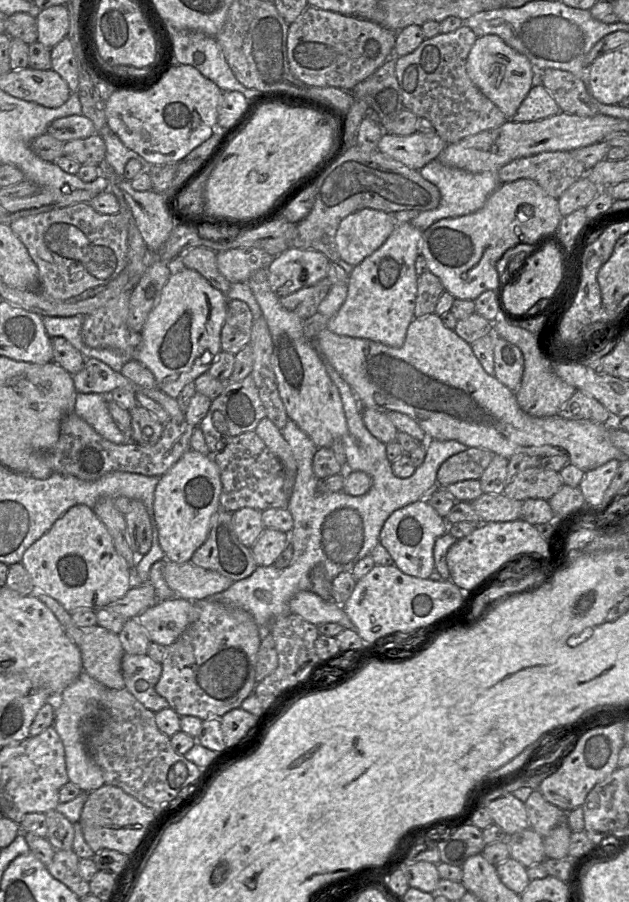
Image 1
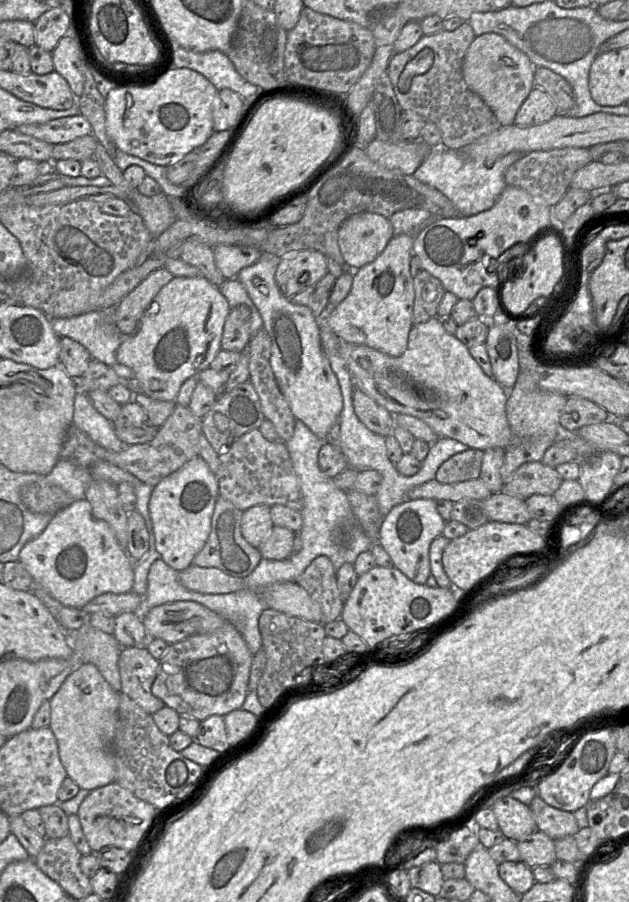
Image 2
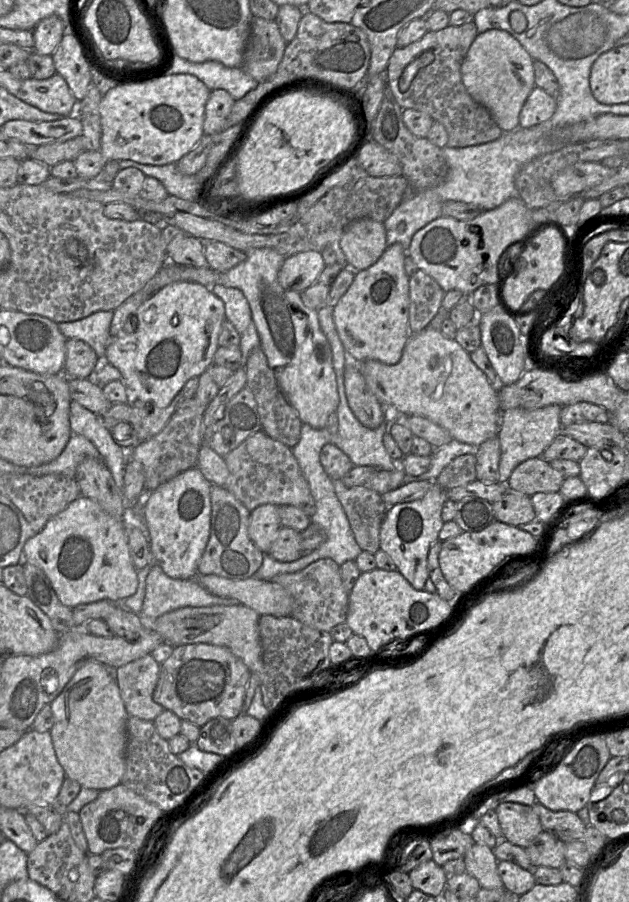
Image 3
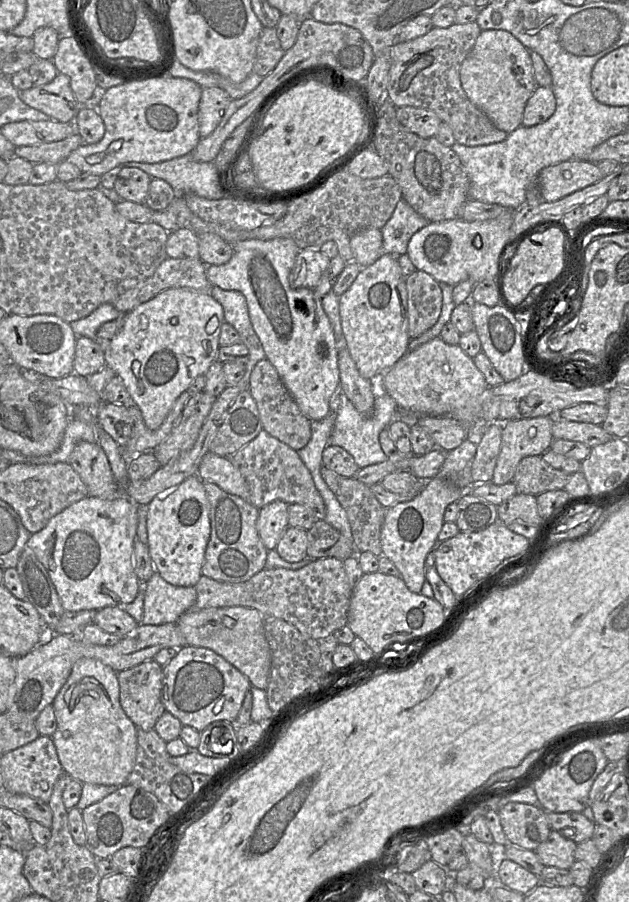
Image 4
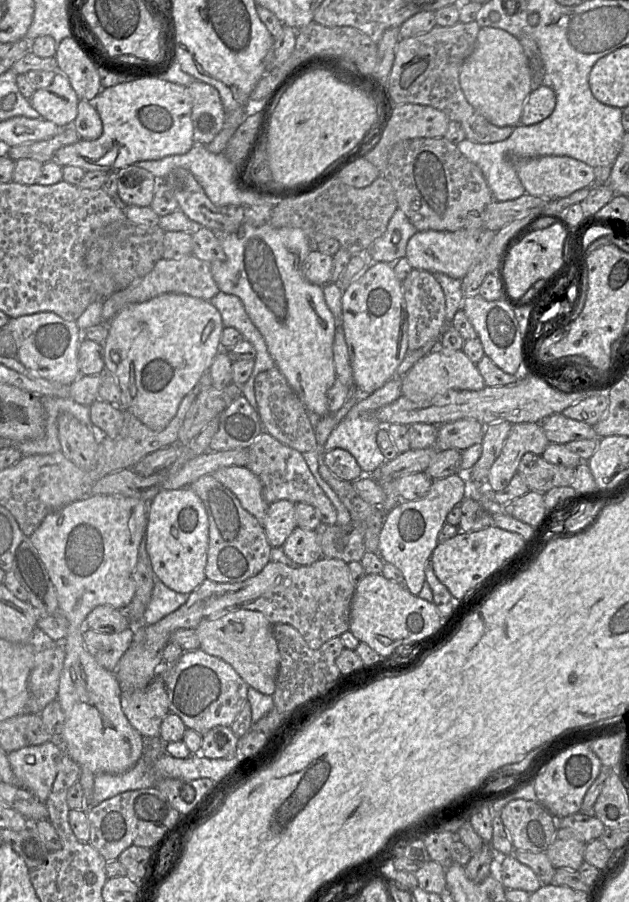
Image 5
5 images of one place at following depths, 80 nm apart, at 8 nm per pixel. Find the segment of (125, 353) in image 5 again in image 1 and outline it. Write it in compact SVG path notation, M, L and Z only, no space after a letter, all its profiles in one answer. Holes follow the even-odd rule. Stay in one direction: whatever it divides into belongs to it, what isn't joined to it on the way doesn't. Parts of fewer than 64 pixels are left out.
M184 268L170 276L157 305L149 313L141 331L135 358L154 375L157 388L177 398L190 382L206 373L221 350L221 331L227 315L228 299L198 272Z

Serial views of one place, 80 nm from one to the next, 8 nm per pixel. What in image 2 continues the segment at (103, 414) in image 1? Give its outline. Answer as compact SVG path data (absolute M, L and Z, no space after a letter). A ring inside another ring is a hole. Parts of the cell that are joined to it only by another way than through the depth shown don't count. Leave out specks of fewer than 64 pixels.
M78 390L75 396L72 424L108 450L119 452L127 446L117 437L112 422L94 408L87 392Z

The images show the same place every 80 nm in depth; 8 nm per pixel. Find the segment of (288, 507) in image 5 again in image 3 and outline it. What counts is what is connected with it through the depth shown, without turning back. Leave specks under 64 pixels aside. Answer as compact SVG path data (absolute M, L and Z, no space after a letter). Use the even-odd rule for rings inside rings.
M264 504L250 511L248 536L264 554L268 553L271 543L281 527L278 506Z

